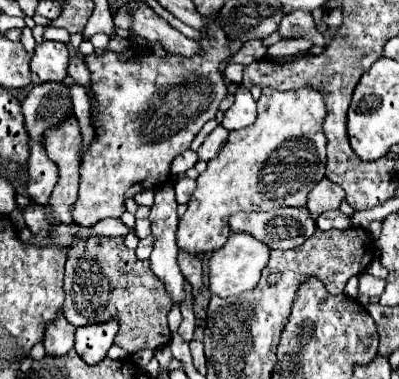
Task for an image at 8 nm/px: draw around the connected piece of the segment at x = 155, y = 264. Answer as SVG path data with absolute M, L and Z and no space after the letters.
M162 185L156 189L154 195L154 205L150 211L150 221L152 221L152 235L154 235L154 251L150 255L150 269L164 281L166 289L172 295L172 301L178 305L184 299L184 277L178 269L176 263L176 253L178 253L178 245L176 245L176 231L178 231L178 213L176 213L176 197L174 197L174 187L172 185Z

